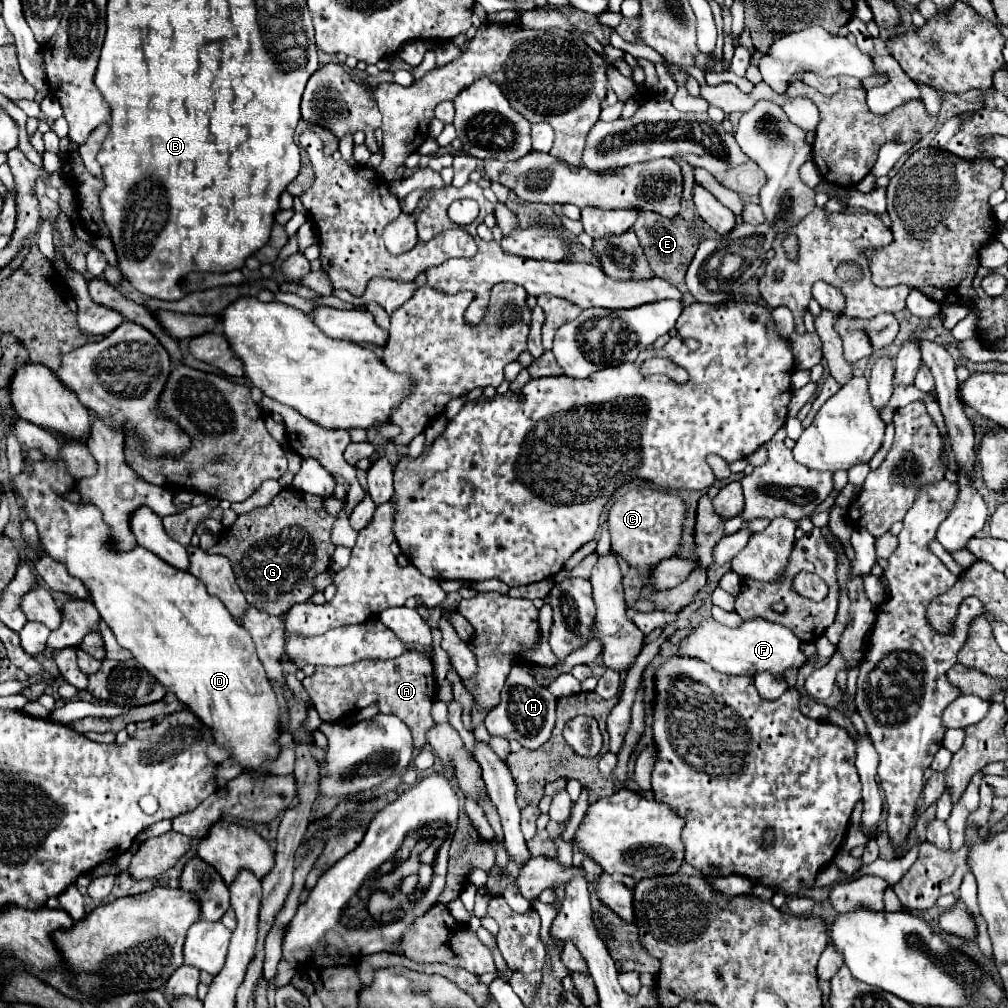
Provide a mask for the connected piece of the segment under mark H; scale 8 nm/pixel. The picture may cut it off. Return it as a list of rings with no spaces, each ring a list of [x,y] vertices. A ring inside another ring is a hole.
[[[525,663],[511,665],[511,673],[501,691],[501,701],[485,717],[485,727],[489,735],[499,735],[505,739],[517,739],[527,749],[541,747],[549,737],[555,725],[555,697],[549,689],[541,687],[531,675]]]

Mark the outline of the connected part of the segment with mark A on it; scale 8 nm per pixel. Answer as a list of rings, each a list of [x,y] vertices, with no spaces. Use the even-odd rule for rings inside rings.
[[[407,651],[401,657],[389,661],[365,659],[343,667],[321,665],[315,667],[315,673],[311,677],[303,679],[303,687],[309,693],[319,717],[327,723],[339,721],[349,713],[355,713],[371,703],[377,703],[381,713],[397,715],[409,727],[413,735],[413,745],[417,749],[425,747],[427,731],[435,725],[431,717],[431,705],[435,699],[433,663],[429,657],[423,657],[415,651]],[[395,667],[399,667],[399,671],[395,671]]]

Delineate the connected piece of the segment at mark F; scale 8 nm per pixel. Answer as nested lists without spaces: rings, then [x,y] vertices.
[[[705,617],[685,639],[679,641],[679,653],[687,657],[699,657],[709,663],[715,671],[739,675],[739,673],[785,673],[787,667],[801,667],[807,657],[799,649],[801,641],[783,625],[753,619],[741,621],[739,627],[727,627],[713,617]]]

